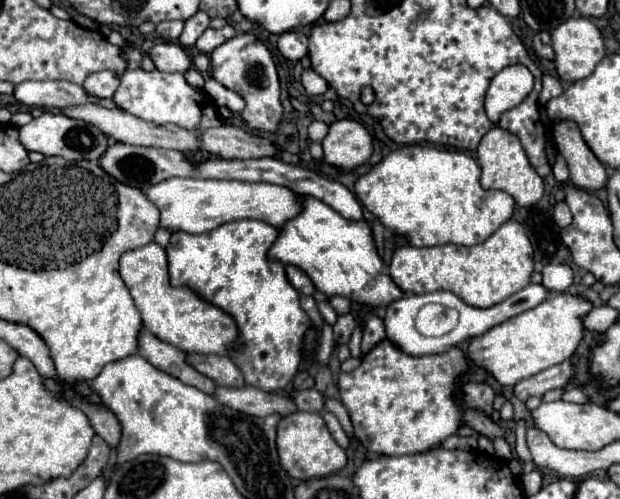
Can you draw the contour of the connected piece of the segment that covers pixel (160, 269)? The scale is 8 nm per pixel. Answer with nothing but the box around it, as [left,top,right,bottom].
[120,242,238,356]

